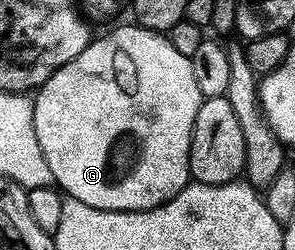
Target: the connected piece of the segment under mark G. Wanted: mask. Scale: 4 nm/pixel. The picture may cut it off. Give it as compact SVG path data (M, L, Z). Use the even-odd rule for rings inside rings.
M130 23L105 33L102 37L94 36L87 48L79 51L71 63L59 67L42 83L32 98L33 122L35 123L35 139L39 139L39 147L43 151L43 159L47 159L47 167L51 167L51 175L54 182L62 185L68 196L79 199L79 203L87 203L87 207L96 209L110 209L111 211L123 211L124 213L142 213L145 209L154 209L160 205L166 205L183 187L190 184L189 175L189 148L191 147L191 135L195 115L199 115L199 107L202 103L199 83L195 83L195 71L190 57L175 51L175 47L169 42L164 32L155 29L144 29L142 25Z

